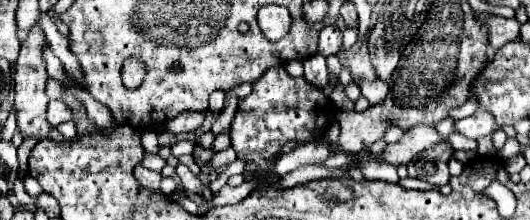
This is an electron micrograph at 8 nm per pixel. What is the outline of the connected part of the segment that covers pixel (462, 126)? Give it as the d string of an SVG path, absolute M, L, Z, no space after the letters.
M477 108L473 116L457 120L455 126L457 126L457 132L461 132L463 136L477 140L479 136L491 134L495 130L495 118L491 118L491 114L487 114L483 108Z

